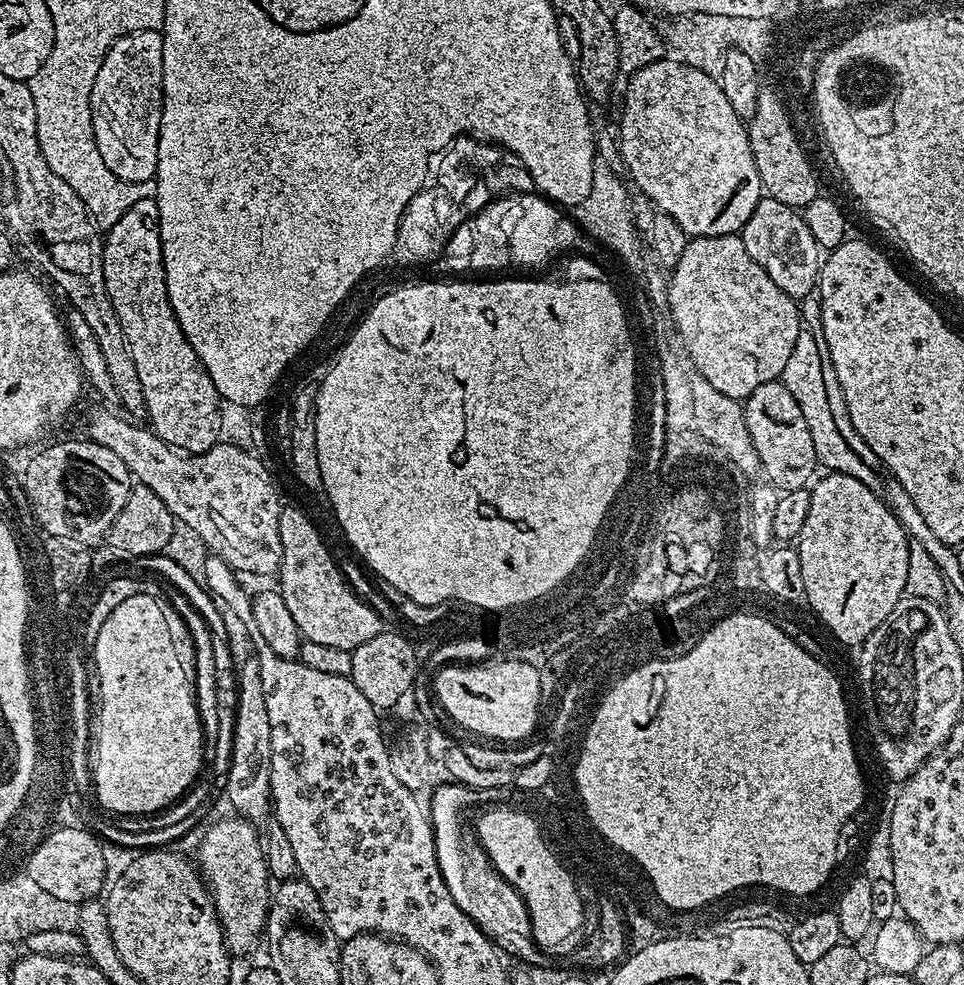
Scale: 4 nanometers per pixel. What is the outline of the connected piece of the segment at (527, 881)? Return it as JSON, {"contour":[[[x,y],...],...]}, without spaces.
{"contour":[[[496,806],[481,818],[480,824],[475,825],[475,833],[479,837],[481,847],[488,853],[493,866],[516,888],[517,894],[524,899],[528,907],[530,922],[532,923],[532,938],[539,944],[556,944],[556,941],[564,939],[566,935],[572,935],[572,929],[576,928],[577,920],[580,920],[580,905],[576,902],[576,893],[569,883],[568,876],[557,867],[556,860],[545,851],[544,844],[537,837],[536,828],[526,819],[527,811],[515,812],[509,806]]]}

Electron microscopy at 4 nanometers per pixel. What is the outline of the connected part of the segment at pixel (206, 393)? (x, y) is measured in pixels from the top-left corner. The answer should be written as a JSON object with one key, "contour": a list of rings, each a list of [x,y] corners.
{"contour":[[[155,199],[134,202],[134,206],[130,206],[130,210],[126,210],[126,214],[122,214],[122,218],[114,222],[112,228],[107,229],[104,241],[104,273],[110,302],[114,302],[114,310],[118,310],[118,322],[122,322],[122,330],[126,330],[126,342],[138,366],[142,394],[146,394],[146,420],[151,431],[155,432],[158,438],[162,438],[162,442],[172,448],[179,448],[185,454],[199,454],[221,443],[220,395],[210,374],[202,366],[198,354],[194,354],[194,346],[190,346],[190,342],[182,334],[182,326],[168,301],[160,241],[160,215]]]}

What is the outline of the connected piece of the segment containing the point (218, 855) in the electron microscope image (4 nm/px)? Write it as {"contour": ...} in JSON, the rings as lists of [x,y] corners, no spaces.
{"contour":[[[228,814],[225,820],[212,824],[200,840],[198,867],[216,904],[216,916],[224,928],[224,942],[229,953],[248,952],[265,935],[269,901],[273,889],[268,888],[268,860],[264,856],[262,836],[257,825]]]}

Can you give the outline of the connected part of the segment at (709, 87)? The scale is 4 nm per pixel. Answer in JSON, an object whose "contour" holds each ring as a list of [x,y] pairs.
{"contour":[[[663,58],[648,66],[643,66],[636,73],[629,75],[626,84],[627,82],[628,89],[625,92],[623,89],[622,92],[624,113],[620,116],[620,124],[618,122],[619,148],[629,174],[644,192],[645,198],[651,201],[655,211],[665,212],[674,218],[674,221],[678,222],[678,226],[689,238],[693,236],[731,236],[739,233],[743,229],[744,223],[750,218],[750,214],[754,214],[754,206],[758,206],[758,202],[762,198],[762,189],[758,178],[758,166],[754,166],[754,154],[750,150],[750,138],[745,121],[740,120],[738,114],[734,114],[734,109],[731,108],[726,94],[722,94],[719,79],[710,77],[702,70],[695,69],[694,66]]]}

